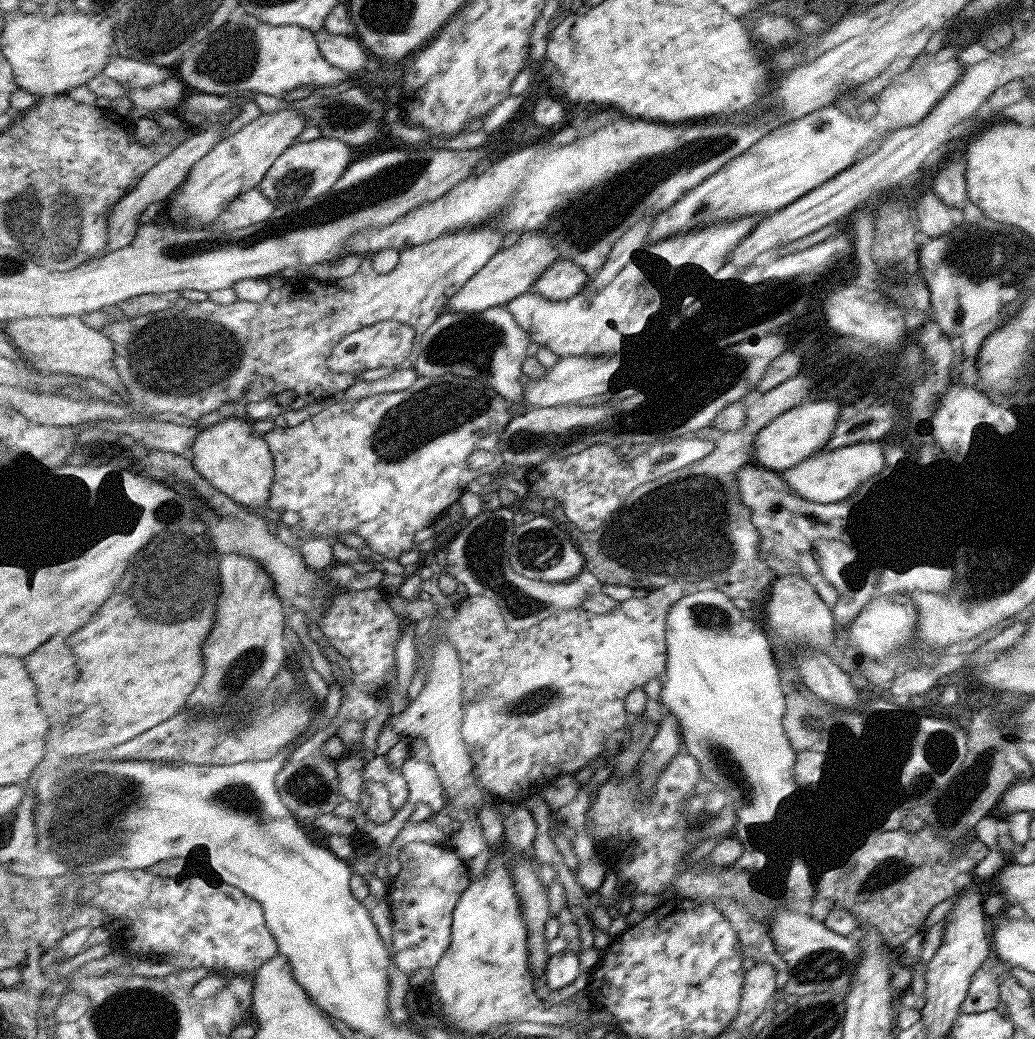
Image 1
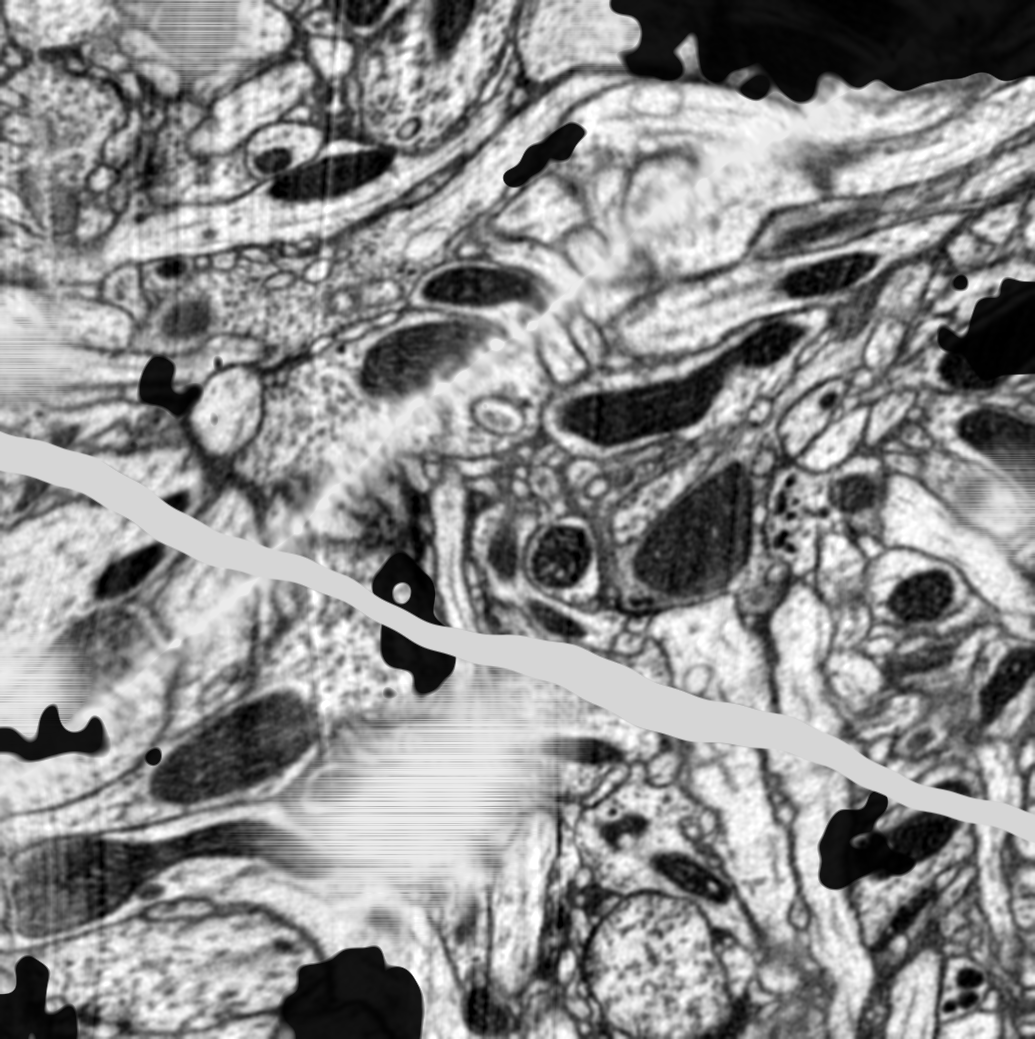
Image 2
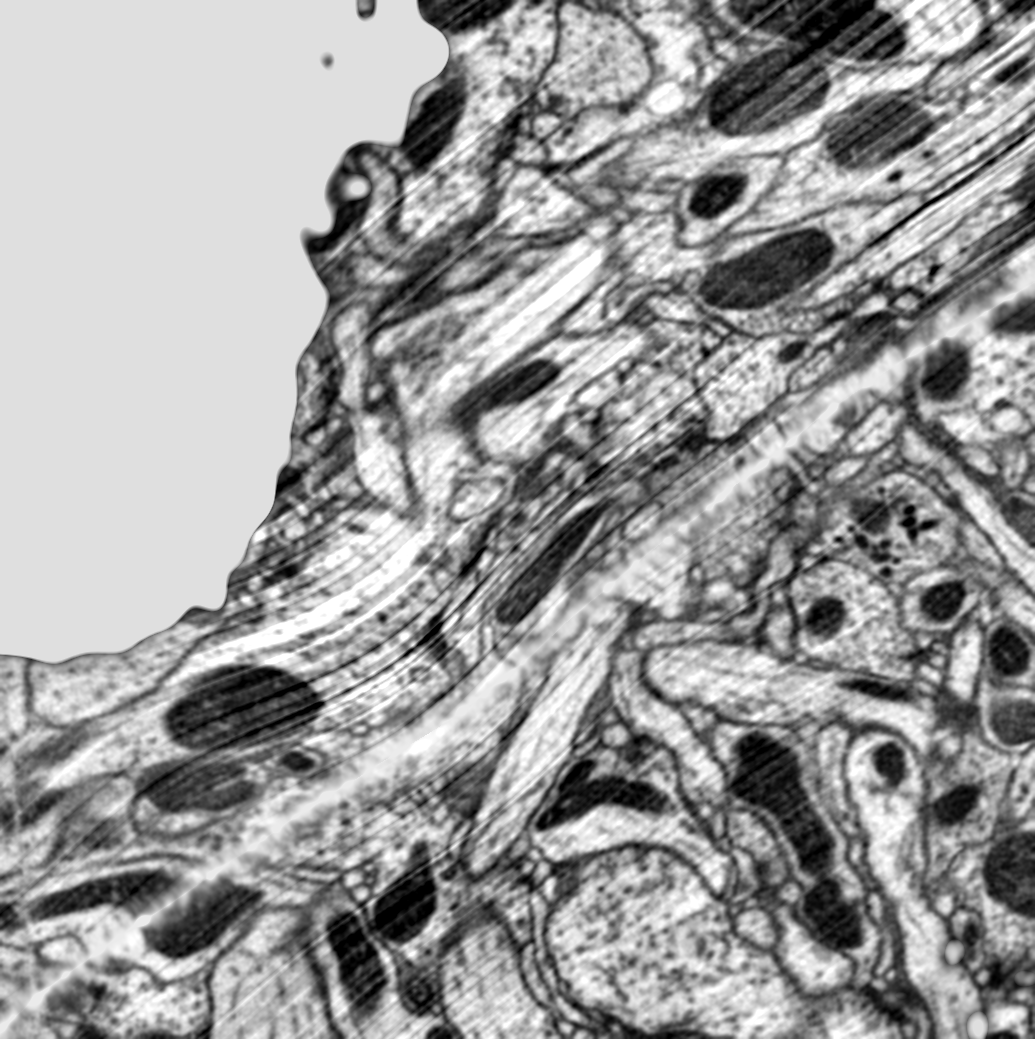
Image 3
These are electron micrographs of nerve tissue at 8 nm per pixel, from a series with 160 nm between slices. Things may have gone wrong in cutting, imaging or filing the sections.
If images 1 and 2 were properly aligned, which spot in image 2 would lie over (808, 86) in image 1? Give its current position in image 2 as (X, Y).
(867, 106)

